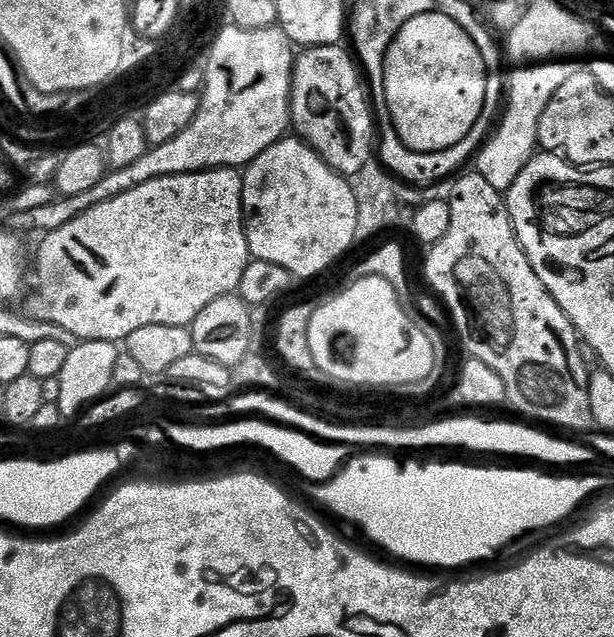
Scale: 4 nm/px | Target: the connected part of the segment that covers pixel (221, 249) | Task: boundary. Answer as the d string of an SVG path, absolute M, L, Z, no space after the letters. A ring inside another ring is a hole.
M224 168L206 170L200 174L182 174L149 180L149 184L141 184L141 188L125 192L125 196L117 196L113 200L105 200L105 204L97 204L97 208L89 208L89 212L77 216L77 220L69 220L65 228L57 228L42 240L44 242L39 246L39 255L35 258L35 295L27 302L32 319L60 325L82 340L116 344L122 343L130 334L137 332L137 328L145 328L148 324L190 327L201 311L213 304L213 300L238 291L241 276L245 273L248 262L252 261L247 233L243 227L243 175L238 169Z

